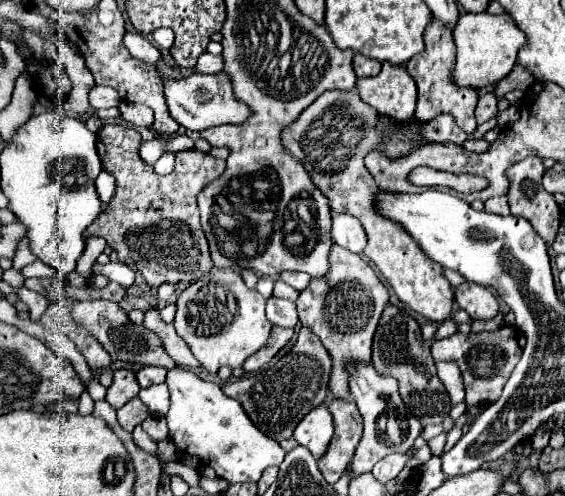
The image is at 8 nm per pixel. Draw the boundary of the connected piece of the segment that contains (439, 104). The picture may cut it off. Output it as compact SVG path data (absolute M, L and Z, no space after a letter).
M441 20L429 22L425 28L425 50L417 56L413 56L407 62L407 72L415 78L417 88L419 88L419 102L415 110L415 118L421 122L433 120L439 114L451 114L457 122L457 126L465 132L473 132L477 128L475 122L475 104L477 104L477 92L473 88L461 88L451 82L451 68L455 64L455 44L453 44L453 30L445 28Z

